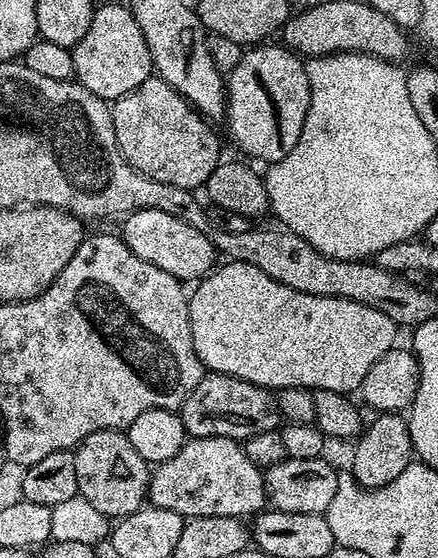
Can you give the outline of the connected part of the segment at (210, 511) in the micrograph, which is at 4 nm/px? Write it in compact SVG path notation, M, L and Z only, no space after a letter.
M189 437L179 455L171 455L171 459L160 462L152 470L147 501L155 507L175 511L186 519L207 515L249 519L266 508L265 474L259 466L251 463L251 459L247 459L245 446L240 441L226 437Z

